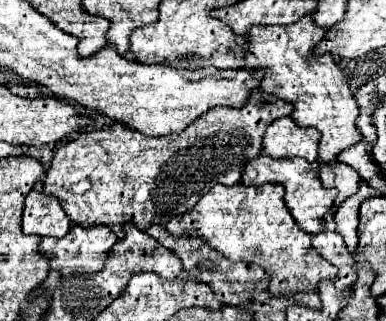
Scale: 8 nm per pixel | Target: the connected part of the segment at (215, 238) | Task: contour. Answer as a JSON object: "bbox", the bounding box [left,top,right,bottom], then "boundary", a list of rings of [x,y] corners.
{"bbox":[166,184,338,296],"boundary":[[[242,184],[214,186],[190,212],[174,216],[166,224],[166,230],[174,236],[196,232],[200,240],[204,240],[210,248],[216,248],[228,260],[244,260],[258,264],[264,270],[274,270],[270,276],[270,292],[274,296],[316,290],[320,280],[334,278],[338,274],[336,266],[314,252],[310,242],[312,236],[304,232],[290,216],[284,204],[282,184],[248,186],[248,194]]]}

